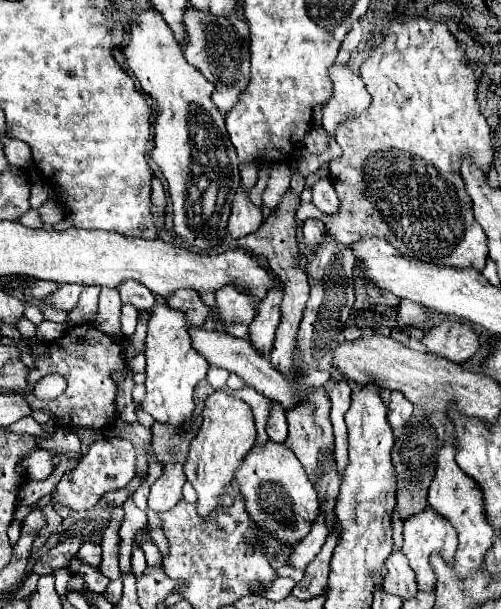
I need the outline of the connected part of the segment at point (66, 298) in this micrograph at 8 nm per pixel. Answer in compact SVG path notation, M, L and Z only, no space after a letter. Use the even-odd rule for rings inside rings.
M63 284L53 296L51 296L51 302L55 304L55 308L61 308L65 312L71 312L81 296L85 286L75 286L75 284Z

